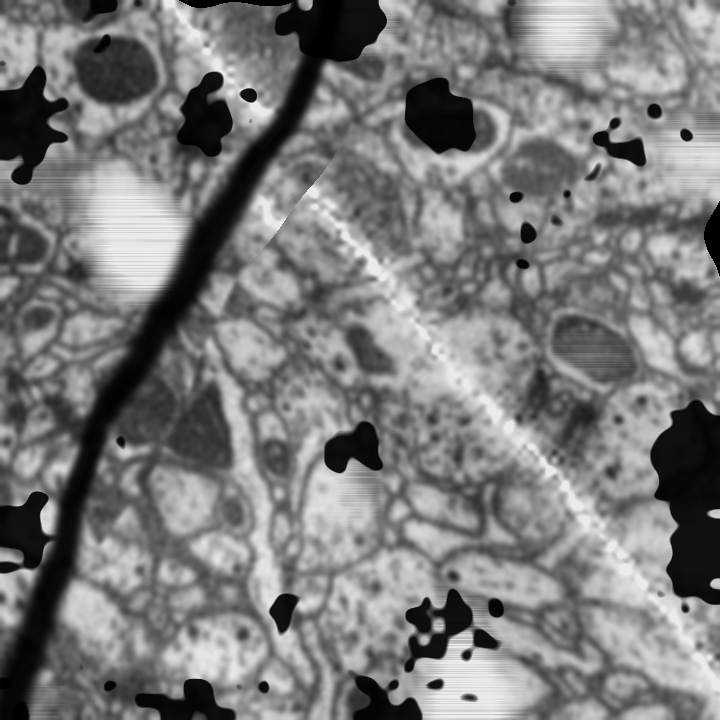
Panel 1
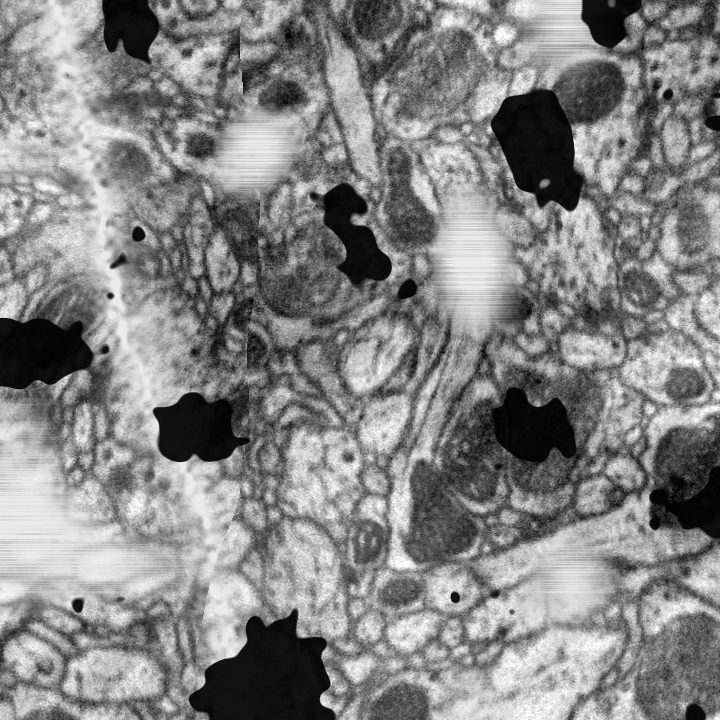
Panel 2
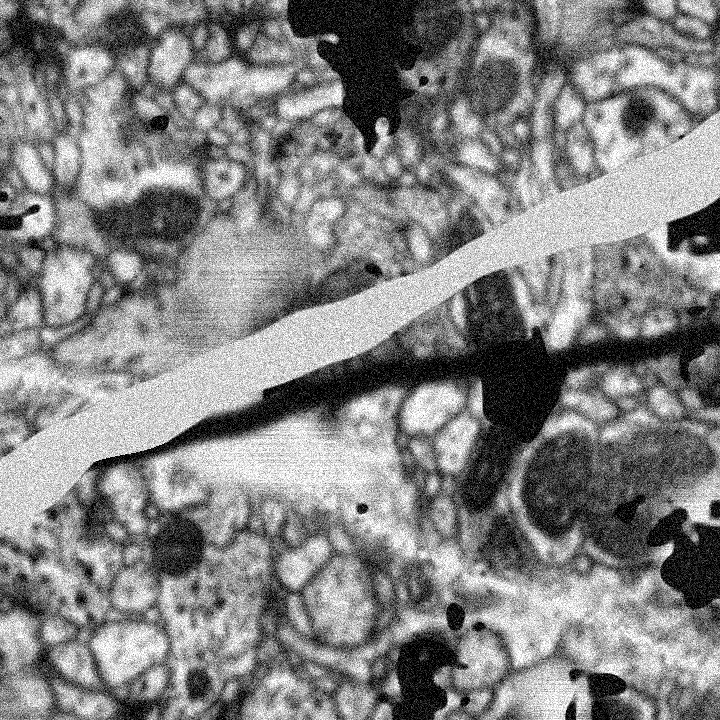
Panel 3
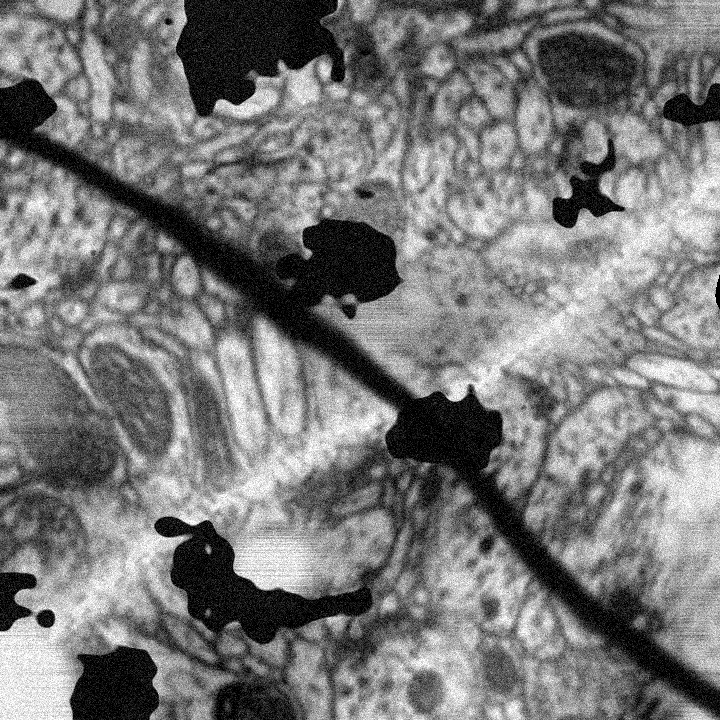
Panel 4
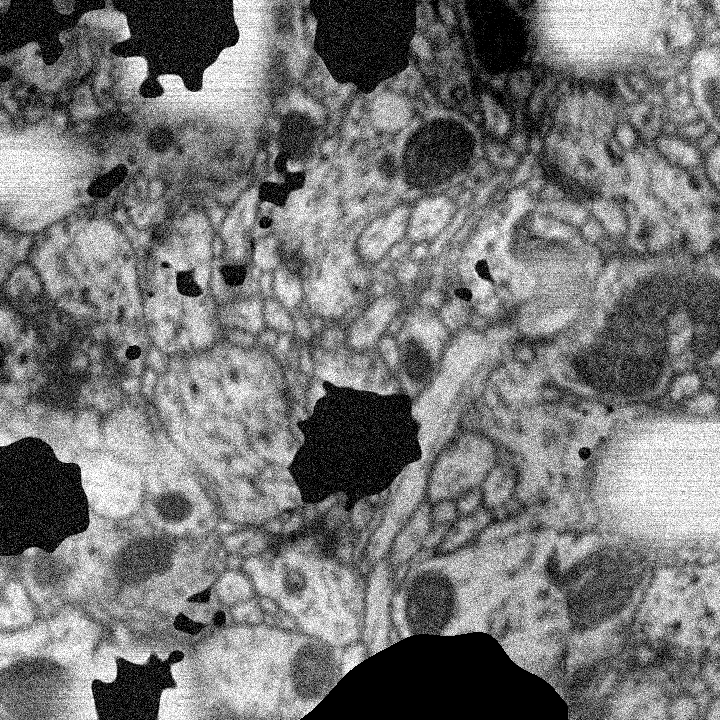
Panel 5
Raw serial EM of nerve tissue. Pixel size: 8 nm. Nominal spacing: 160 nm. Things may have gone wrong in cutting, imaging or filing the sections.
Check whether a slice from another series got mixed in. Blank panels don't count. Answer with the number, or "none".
none

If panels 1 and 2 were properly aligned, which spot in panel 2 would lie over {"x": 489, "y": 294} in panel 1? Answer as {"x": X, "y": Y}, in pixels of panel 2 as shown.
{"x": 178, "y": 289}

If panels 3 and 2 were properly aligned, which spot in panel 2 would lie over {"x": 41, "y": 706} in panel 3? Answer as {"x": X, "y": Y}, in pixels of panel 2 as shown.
{"x": 6, "y": 610}

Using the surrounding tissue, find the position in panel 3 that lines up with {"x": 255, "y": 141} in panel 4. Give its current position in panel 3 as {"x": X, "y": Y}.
{"x": 396, "y": 157}

